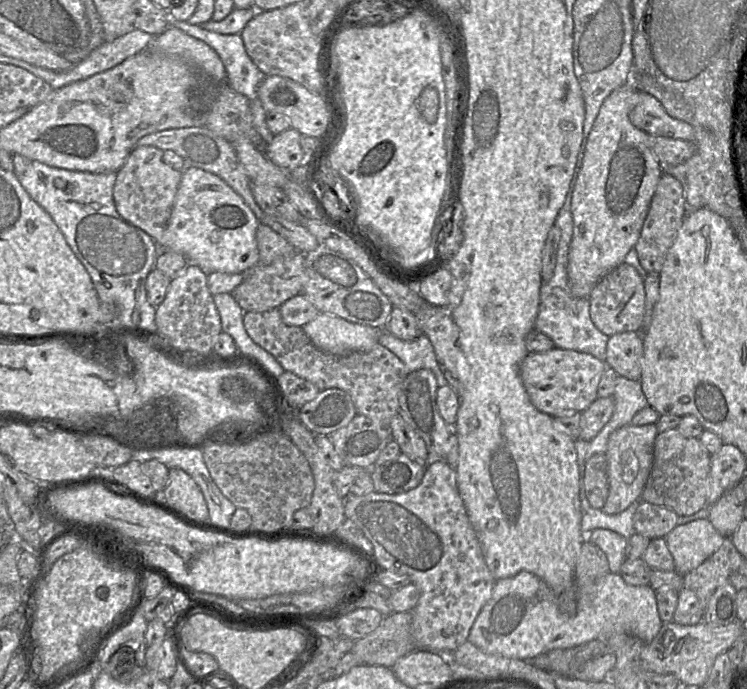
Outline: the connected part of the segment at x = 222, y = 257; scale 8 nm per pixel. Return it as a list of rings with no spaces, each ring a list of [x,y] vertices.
[[[188,168],[182,173],[167,228],[158,244],[160,250],[183,255],[189,265],[196,265],[205,273],[243,273],[259,262],[256,230],[260,224],[251,208],[231,187],[218,176],[198,168]]]

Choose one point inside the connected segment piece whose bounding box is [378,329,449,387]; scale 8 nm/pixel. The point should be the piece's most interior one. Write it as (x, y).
(419, 353)

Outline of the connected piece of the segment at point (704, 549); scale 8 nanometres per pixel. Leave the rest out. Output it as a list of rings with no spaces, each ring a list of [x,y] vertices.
[[[709,519],[676,526],[664,539],[673,557],[675,572],[681,576],[700,566],[724,542]]]

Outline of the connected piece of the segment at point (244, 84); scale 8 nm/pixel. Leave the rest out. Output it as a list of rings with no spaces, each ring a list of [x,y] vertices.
[[[172,21],[171,25],[180,29],[187,35],[200,40],[211,47],[219,56],[227,72],[226,83],[236,92],[246,96],[250,100],[250,108],[253,115],[253,127],[270,144],[275,135],[269,130],[266,123],[266,110],[258,97],[258,88],[266,75],[257,67],[248,55],[240,34],[218,34],[203,29],[200,25],[191,25],[187,21]]]

